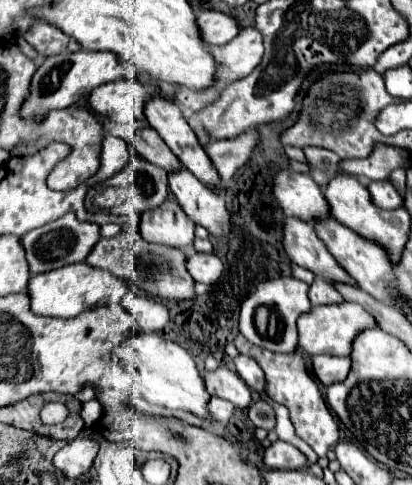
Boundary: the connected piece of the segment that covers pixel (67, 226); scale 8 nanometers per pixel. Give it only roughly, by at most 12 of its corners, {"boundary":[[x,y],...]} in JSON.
{"boundary":[[68,213],[20,237],[32,275],[80,263],[98,225]]}

